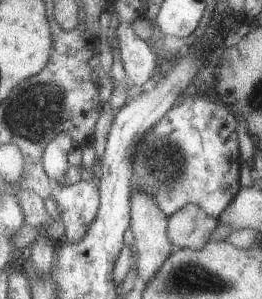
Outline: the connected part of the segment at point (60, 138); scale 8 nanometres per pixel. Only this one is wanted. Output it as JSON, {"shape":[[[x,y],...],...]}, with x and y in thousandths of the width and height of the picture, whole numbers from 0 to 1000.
{"shape":[[[210,445],[206,465],[168,495],[153,535],[202,622],[237,612],[252,565],[271,555],[267,512],[286,495],[290,485],[252,445]]]}

